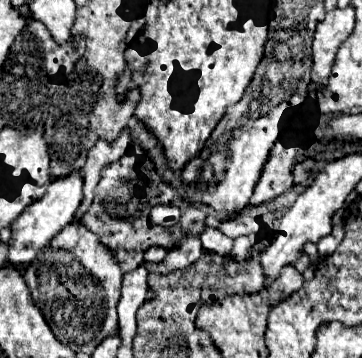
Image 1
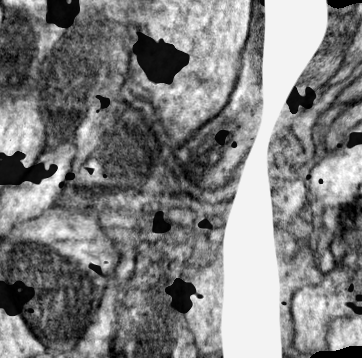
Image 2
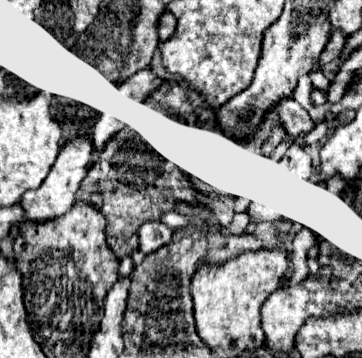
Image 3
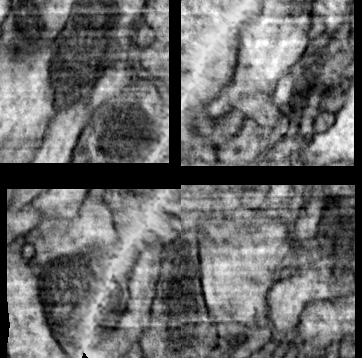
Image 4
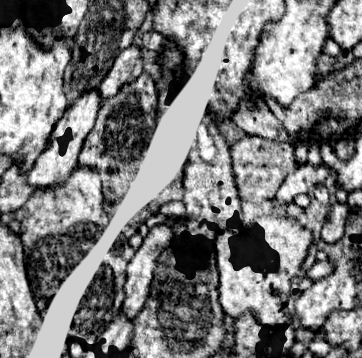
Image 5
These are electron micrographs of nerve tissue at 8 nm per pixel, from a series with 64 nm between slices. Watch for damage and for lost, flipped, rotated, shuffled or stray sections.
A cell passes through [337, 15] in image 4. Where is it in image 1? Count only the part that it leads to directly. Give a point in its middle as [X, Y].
[338, 25]

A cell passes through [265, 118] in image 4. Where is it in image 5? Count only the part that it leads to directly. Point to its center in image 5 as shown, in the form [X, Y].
[254, 118]

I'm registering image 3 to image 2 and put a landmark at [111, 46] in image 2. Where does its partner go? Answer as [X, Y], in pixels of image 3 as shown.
[138, 32]

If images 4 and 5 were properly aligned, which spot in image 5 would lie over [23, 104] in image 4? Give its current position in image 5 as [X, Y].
[37, 112]

